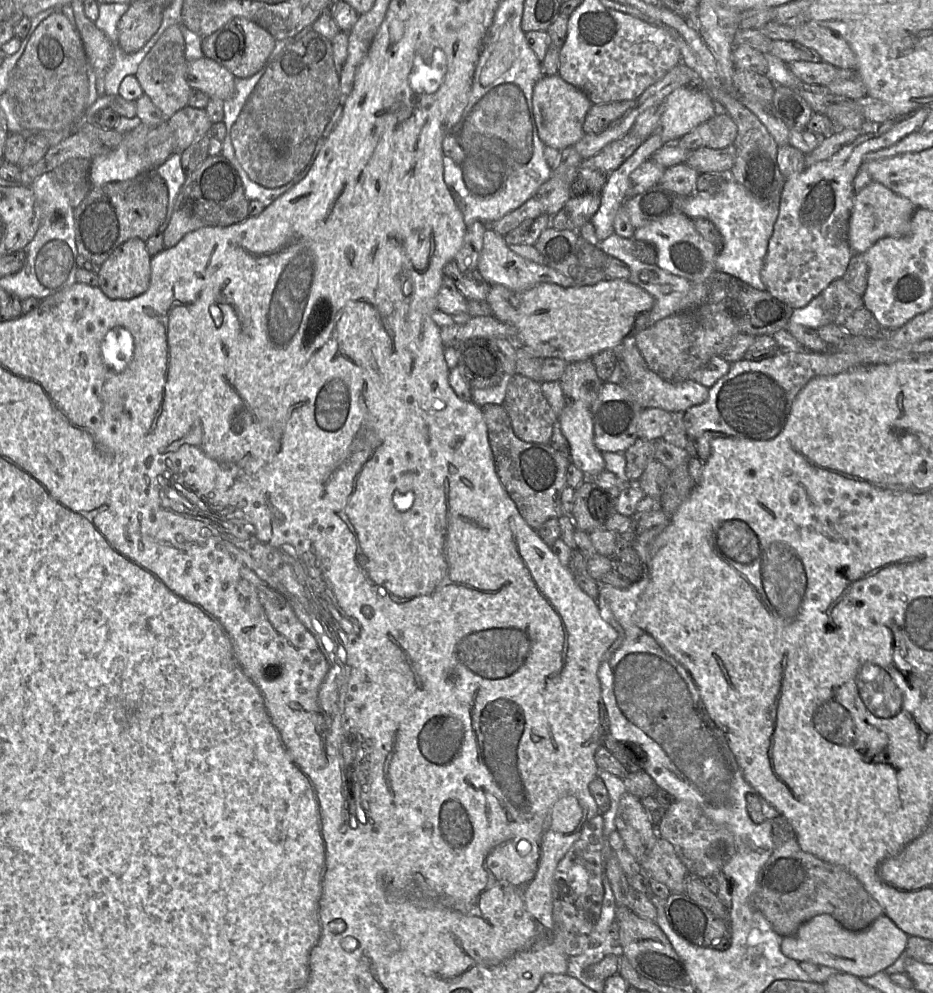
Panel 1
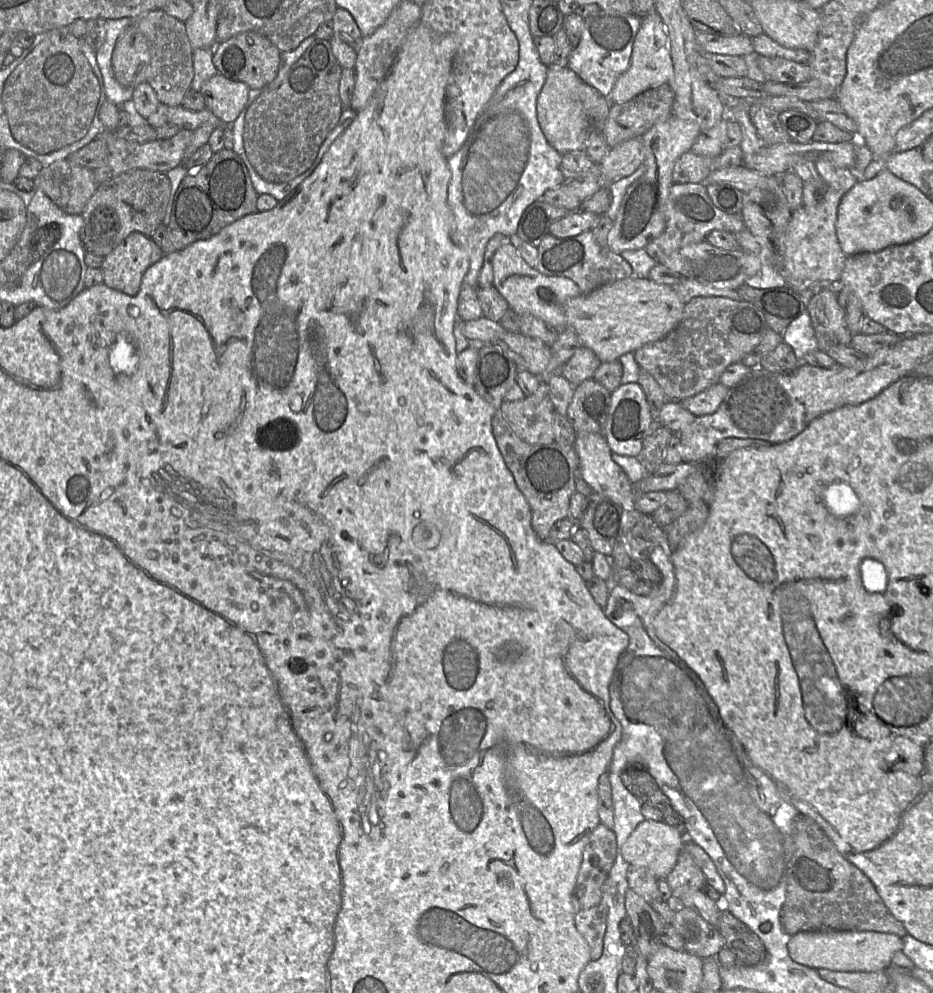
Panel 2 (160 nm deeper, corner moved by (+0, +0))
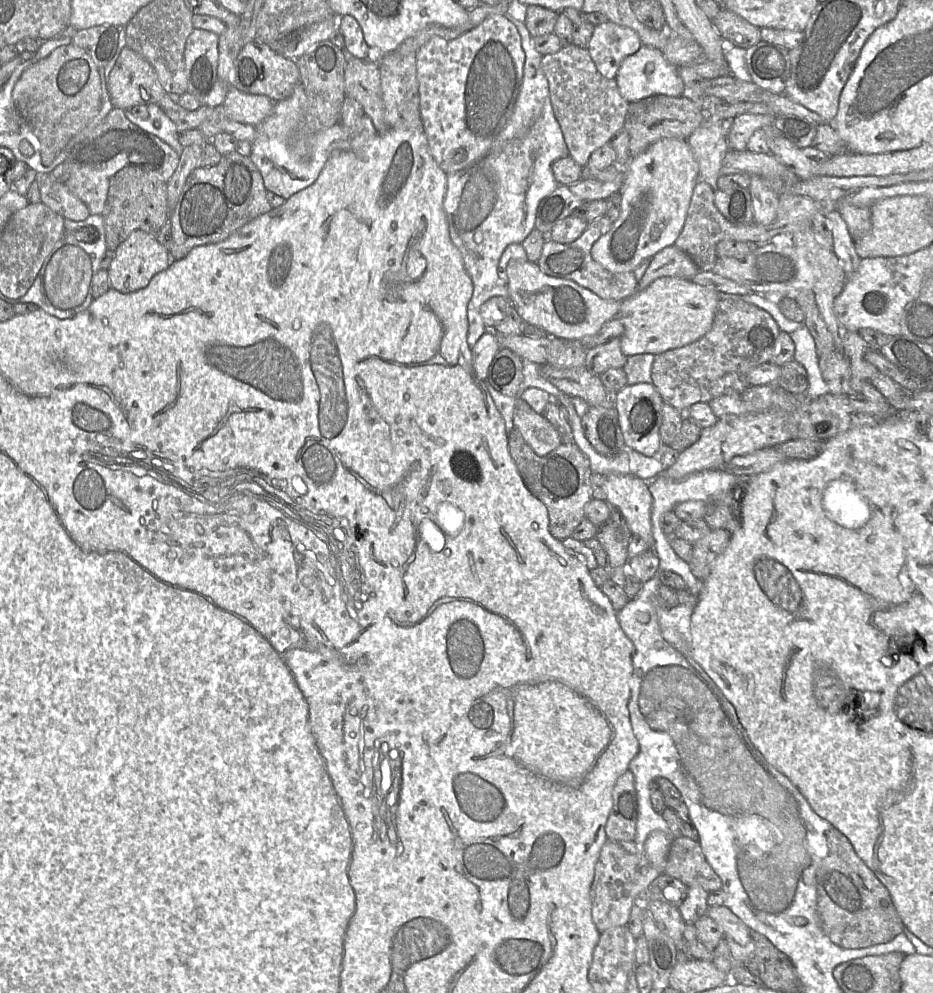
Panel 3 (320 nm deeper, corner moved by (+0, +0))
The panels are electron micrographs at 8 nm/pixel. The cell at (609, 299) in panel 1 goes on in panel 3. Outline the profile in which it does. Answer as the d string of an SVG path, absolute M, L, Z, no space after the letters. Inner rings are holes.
M676 277L655 280L644 290L621 301L620 311L616 316L624 326L624 333L619 339L621 351L626 357L639 354L659 355L699 340L711 329L719 300L717 291L690 280Z

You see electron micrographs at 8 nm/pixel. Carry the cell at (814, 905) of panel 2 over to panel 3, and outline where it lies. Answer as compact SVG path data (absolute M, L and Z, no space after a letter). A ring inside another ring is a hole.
M836 828L827 833L828 855L816 869L818 915L824 933L845 949L860 949L892 941L904 933L899 916L886 886L857 855L850 841Z

